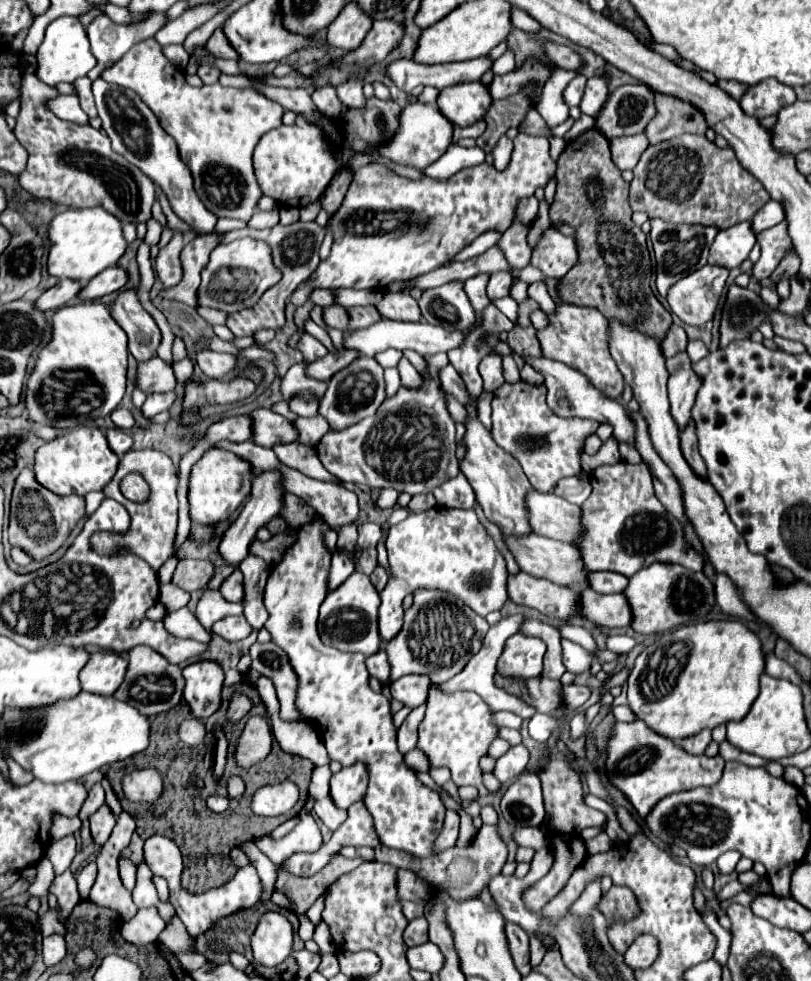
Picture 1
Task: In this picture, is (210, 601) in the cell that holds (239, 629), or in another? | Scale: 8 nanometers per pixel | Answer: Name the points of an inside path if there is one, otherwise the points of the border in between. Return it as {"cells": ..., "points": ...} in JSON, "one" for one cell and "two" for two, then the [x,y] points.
{"cells":"two","points":[[211,630],[213,624],[215,624],[217,620],[220,620],[225,616],[244,615]]}

